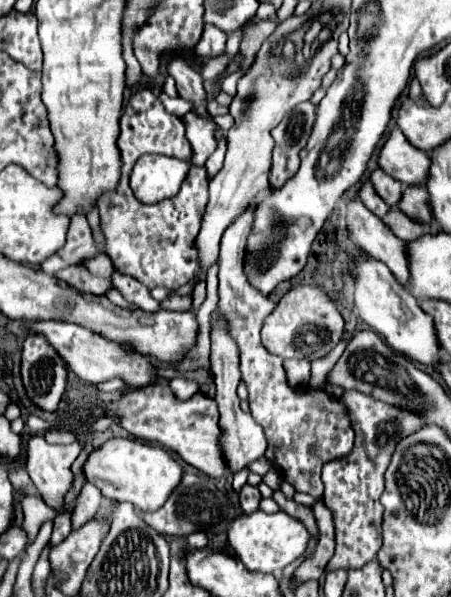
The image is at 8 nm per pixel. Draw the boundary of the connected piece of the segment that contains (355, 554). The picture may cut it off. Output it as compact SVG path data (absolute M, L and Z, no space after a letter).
M344 391L342 403L348 409L348 417L352 429L356 433L354 449L350 455L330 461L322 469L324 481L324 503L334 513L336 525L336 553L326 565L326 571L336 569L356 569L372 561L382 547L382 505L380 495L384 491L384 471L390 463L394 445L418 431L422 425L420 417L414 413L402 413L402 409L390 409L390 405L382 405L374 401L374 397L366 397L358 391Z

